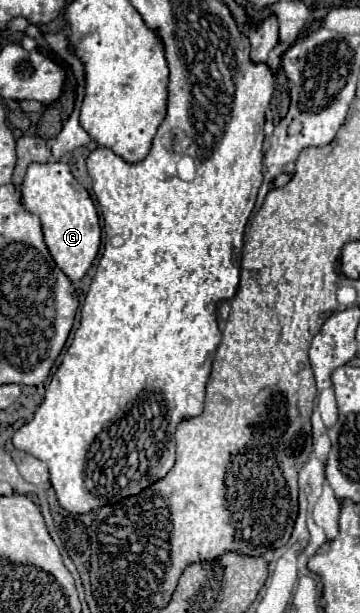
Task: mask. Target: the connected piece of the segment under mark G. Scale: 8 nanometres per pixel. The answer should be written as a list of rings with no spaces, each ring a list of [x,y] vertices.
[[[62,161],[32,163],[22,183],[22,205],[28,213],[34,213],[40,219],[44,243],[56,265],[66,273],[72,283],[80,281],[98,255],[102,231],[98,211],[88,191],[72,177],[70,167]]]

